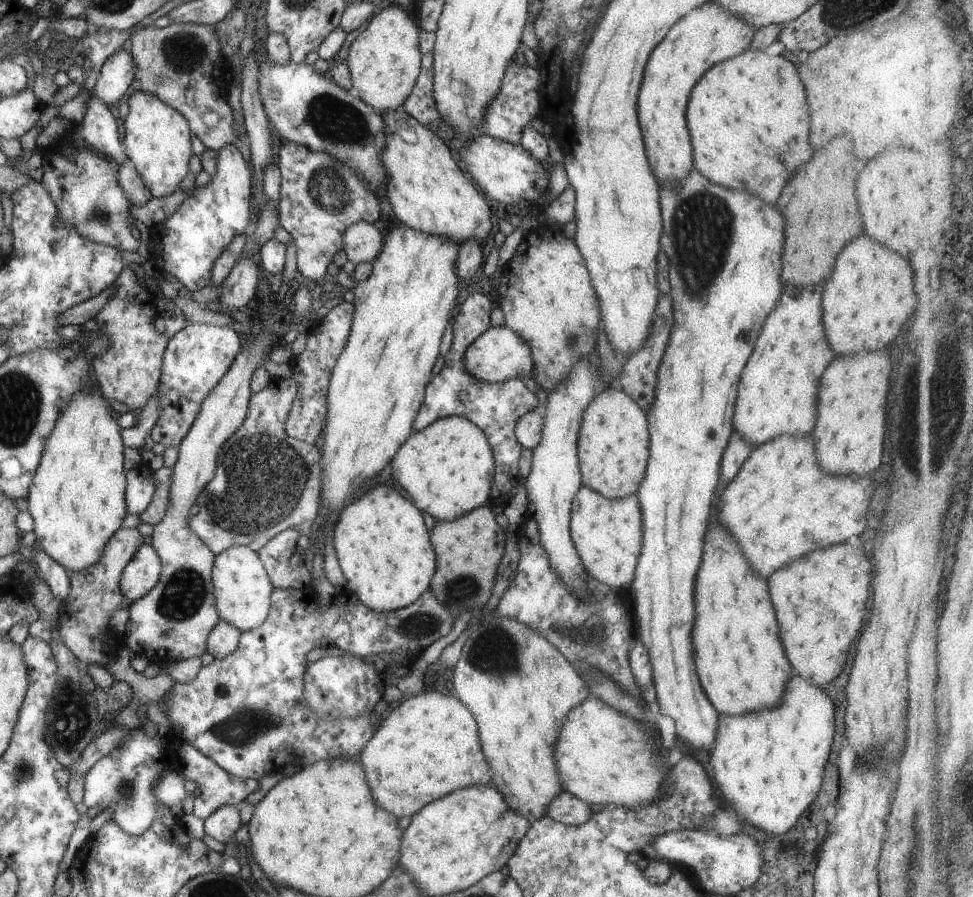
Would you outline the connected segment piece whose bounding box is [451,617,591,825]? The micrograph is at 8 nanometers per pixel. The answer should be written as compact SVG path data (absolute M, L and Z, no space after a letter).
M492 617L486 623L475 622L451 670L453 694L471 711L477 722L481 752L489 767L491 784L502 794L508 808L530 825L545 816L551 799L562 790L558 785L554 746L566 714L591 696L584 680L550 642L509 617Z

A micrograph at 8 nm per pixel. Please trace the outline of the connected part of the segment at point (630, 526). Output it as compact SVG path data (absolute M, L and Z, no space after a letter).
M581 485L573 495L570 509L569 534L587 576L609 588L631 582L642 543L641 512L635 493L608 499Z

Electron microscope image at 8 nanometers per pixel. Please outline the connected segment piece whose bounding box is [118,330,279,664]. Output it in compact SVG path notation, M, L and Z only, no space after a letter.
M277 330L271 333L264 331L248 340L243 350L235 355L227 372L203 399L188 433L177 446L178 457L170 475L168 503L163 517L153 526L150 535L150 545L160 560L159 578L147 594L135 599L127 607L129 620L125 632L118 638L135 655L147 657L149 663L168 664L199 657L206 650L209 631L219 620L210 577L214 554L189 528L189 508L213 478L219 447L241 426L251 396L249 381L252 372L262 364L278 336Z

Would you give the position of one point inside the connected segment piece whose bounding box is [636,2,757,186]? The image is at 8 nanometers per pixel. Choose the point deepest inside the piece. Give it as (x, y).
(708, 34)

